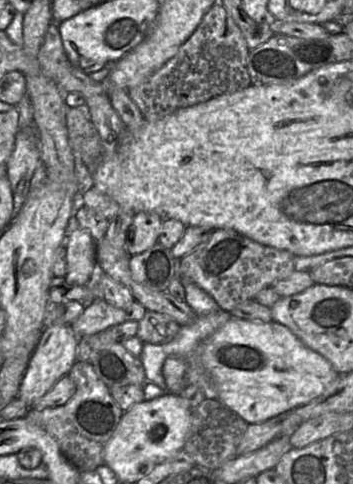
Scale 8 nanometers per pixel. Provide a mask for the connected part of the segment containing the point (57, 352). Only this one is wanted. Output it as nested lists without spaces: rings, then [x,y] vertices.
[[[54,323],[45,327],[23,374],[17,398],[32,408],[61,378],[68,376],[77,361],[79,338],[73,332],[72,326],[66,324]]]

